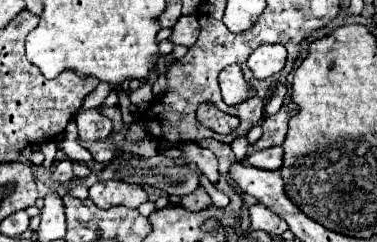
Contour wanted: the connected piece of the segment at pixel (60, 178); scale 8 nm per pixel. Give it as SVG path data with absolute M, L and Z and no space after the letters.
M66 159L66 161L54 163L54 167L52 167L52 179L54 179L58 185L70 183L72 177L74 177L74 173L72 173L72 161Z

